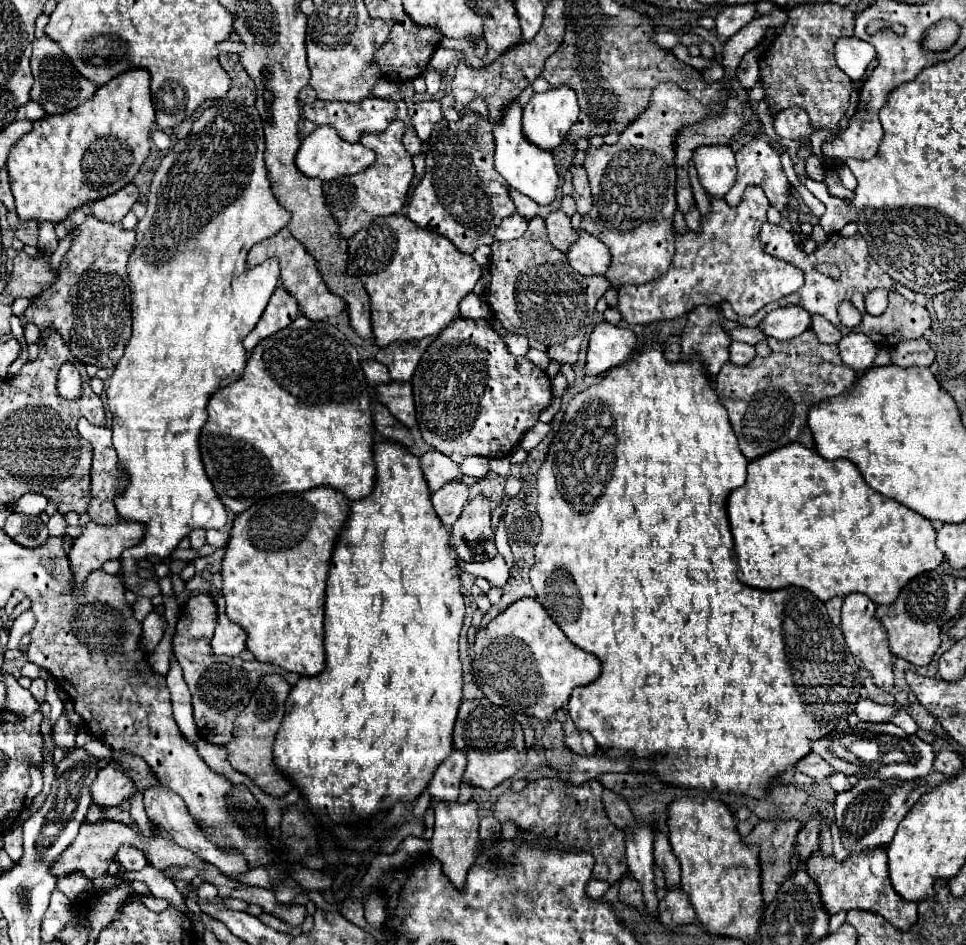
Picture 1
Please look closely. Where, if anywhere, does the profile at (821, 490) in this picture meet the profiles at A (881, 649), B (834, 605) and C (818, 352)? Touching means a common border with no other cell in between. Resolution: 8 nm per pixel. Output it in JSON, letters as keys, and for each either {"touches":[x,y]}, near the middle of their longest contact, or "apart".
{"A":{"touches":[864,594]},"B":{"touches":[832,597]},"C":{"touches":[783,446]}}

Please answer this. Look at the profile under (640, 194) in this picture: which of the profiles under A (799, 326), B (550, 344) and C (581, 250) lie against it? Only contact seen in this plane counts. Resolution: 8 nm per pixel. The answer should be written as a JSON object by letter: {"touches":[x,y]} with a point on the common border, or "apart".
{"A":"apart","B":{"touches":[607,281]},"C":{"touches":[605,245]}}

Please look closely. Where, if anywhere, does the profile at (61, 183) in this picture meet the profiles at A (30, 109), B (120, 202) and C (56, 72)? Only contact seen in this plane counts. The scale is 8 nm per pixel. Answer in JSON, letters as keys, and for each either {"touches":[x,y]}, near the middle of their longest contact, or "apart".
{"A":{"touches":[39,118]},"B":{"touches":[108,194]},"C":{"touches":[75,106]}}

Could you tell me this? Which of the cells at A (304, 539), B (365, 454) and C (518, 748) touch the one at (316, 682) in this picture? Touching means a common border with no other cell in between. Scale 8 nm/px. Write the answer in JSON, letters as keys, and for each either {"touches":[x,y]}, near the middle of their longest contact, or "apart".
{"A":{"touches":[324,596]},"B":{"touches":[374,475]},"C":{"touches":[455,722]}}

